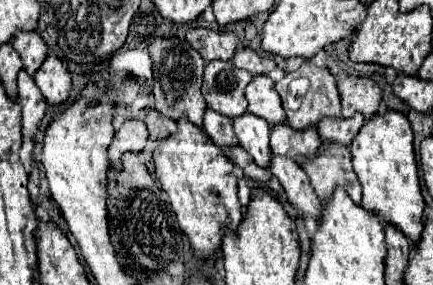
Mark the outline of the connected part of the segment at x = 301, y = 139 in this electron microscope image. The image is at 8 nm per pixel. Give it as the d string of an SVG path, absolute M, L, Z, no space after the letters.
M287 124L271 128L271 150L275 154L289 156L295 162L301 156L311 158L319 146L321 146L321 138L317 126L311 126L311 130L291 130L291 126Z

